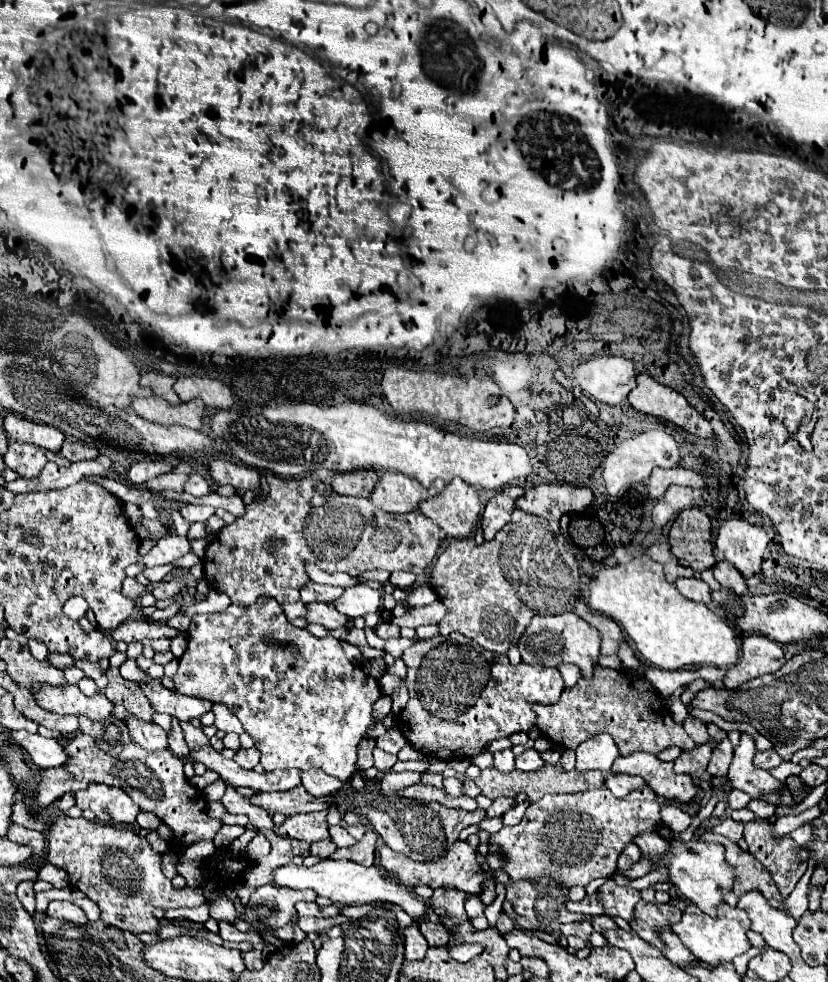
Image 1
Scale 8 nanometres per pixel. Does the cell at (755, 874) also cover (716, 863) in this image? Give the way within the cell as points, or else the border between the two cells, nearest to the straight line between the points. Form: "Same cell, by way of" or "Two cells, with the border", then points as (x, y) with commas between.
Two cells, with the border (700, 838), (708, 842), (717, 842), (724, 845), (726, 860), (735, 868), (735, 873), (737, 875), (737, 882), (734, 884), (733, 891)

